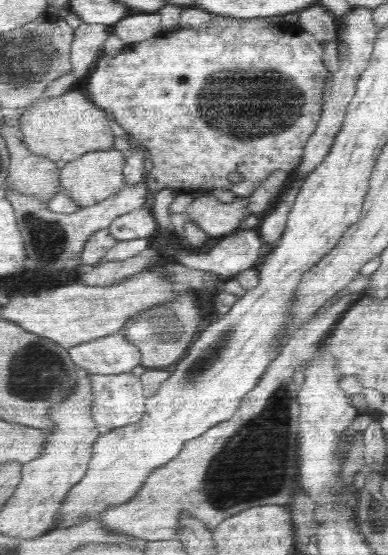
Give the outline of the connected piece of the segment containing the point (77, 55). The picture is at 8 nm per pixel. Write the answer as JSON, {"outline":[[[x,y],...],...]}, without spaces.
{"outline":[[[82,23],[72,38],[70,61],[71,73],[79,78],[89,74],[91,64],[103,56],[102,46],[110,32],[108,25]]]}

